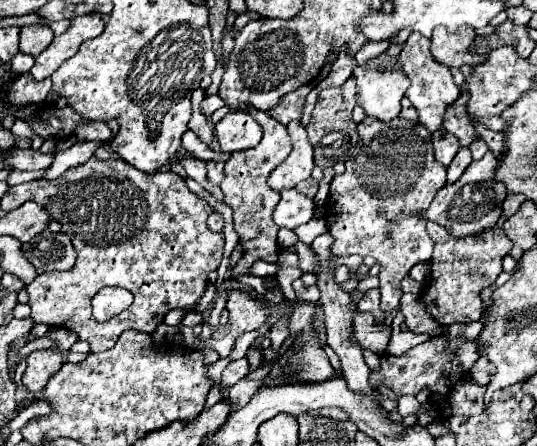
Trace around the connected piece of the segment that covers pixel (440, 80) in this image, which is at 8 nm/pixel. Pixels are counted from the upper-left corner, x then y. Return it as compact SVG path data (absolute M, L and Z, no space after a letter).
M410 35L410 39L404 43L402 53L398 55L398 61L400 61L400 67L402 67L404 75L412 81L412 89L406 91L406 97L418 109L420 123L432 133L432 131L440 129L444 111L446 111L446 107L450 103L454 103L458 99L460 87L456 87L450 69L444 67L444 65L440 65L440 63L436 63L434 57L428 51L424 51L422 41L424 41L422 35Z

